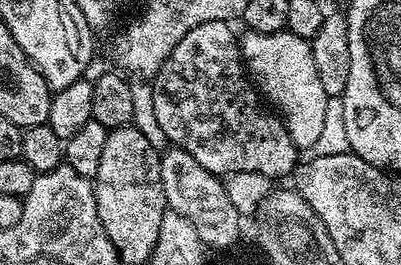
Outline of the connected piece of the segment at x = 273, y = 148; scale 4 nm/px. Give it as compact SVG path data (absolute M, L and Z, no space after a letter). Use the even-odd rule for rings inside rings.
M211 20L191 28L179 44L167 56L152 79L153 99L155 100L155 120L163 128L166 139L176 149L191 152L207 172L218 176L235 172L259 172L270 180L288 179L299 165L299 151L291 140L284 122L263 101L258 89L253 85L241 57L241 44L238 35L233 35L229 22Z

